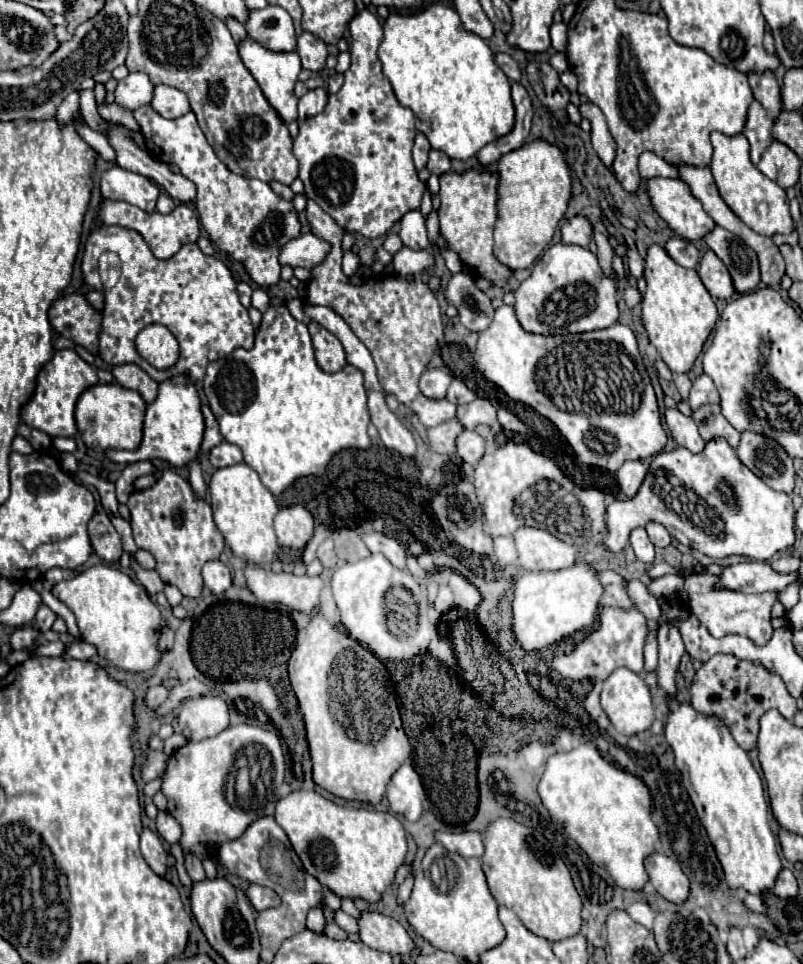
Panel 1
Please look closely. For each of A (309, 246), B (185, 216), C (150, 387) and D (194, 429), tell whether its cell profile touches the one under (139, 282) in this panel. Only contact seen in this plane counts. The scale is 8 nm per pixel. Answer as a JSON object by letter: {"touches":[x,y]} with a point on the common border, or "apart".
{"A":"apart","B":{"touches":[144,239]},"C":{"touches":[140,368]},"D":{"touches":[177,376]}}

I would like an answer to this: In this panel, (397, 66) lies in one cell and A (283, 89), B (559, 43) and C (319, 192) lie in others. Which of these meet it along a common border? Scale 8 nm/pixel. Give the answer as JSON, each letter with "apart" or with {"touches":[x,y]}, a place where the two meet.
{"A":"apart","B":"apart","C":{"touches":[390,81]}}

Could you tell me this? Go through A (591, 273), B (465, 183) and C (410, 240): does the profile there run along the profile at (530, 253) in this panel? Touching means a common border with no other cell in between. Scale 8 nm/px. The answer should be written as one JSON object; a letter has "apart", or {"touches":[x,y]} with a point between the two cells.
{"A":{"touches":[537,258]},"B":{"touches":[496,223]},"C":"apart"}

